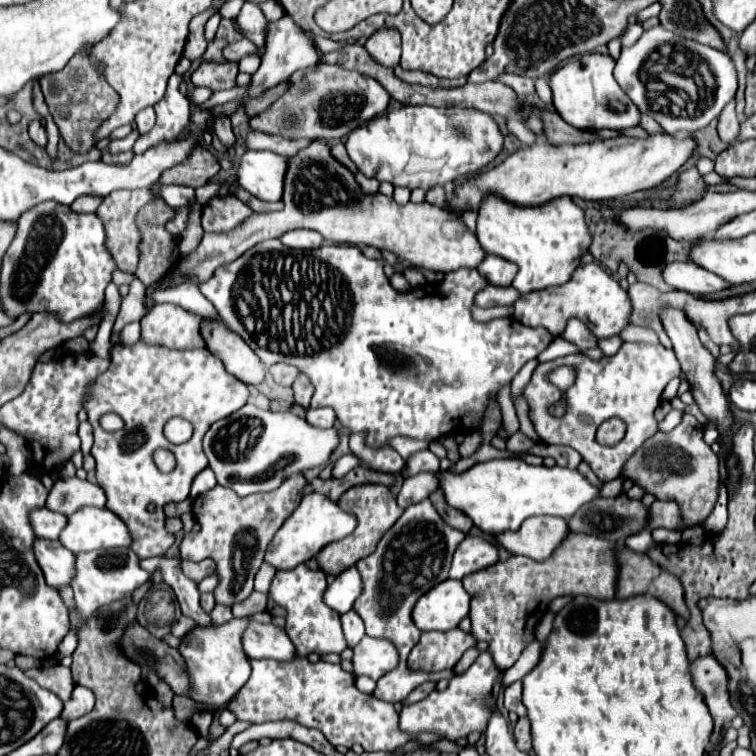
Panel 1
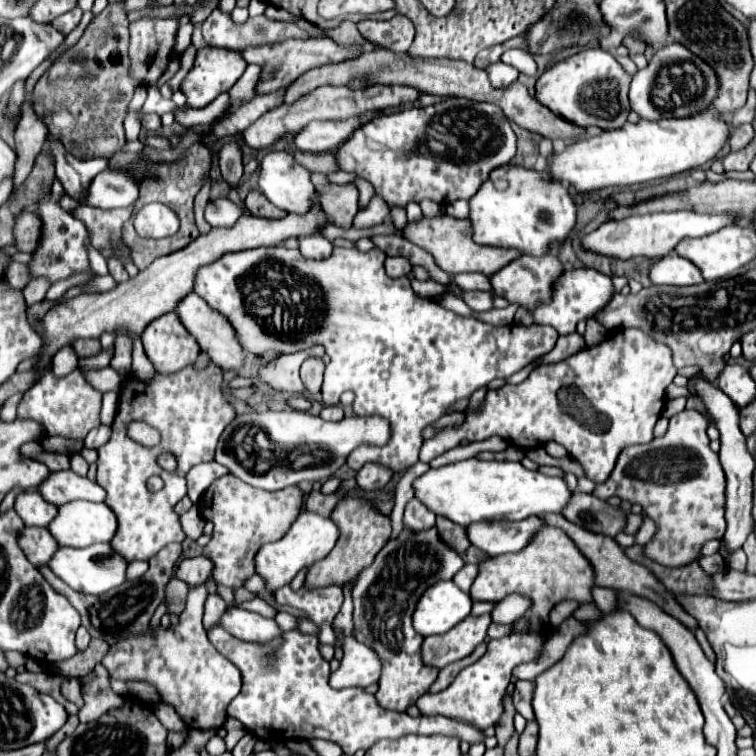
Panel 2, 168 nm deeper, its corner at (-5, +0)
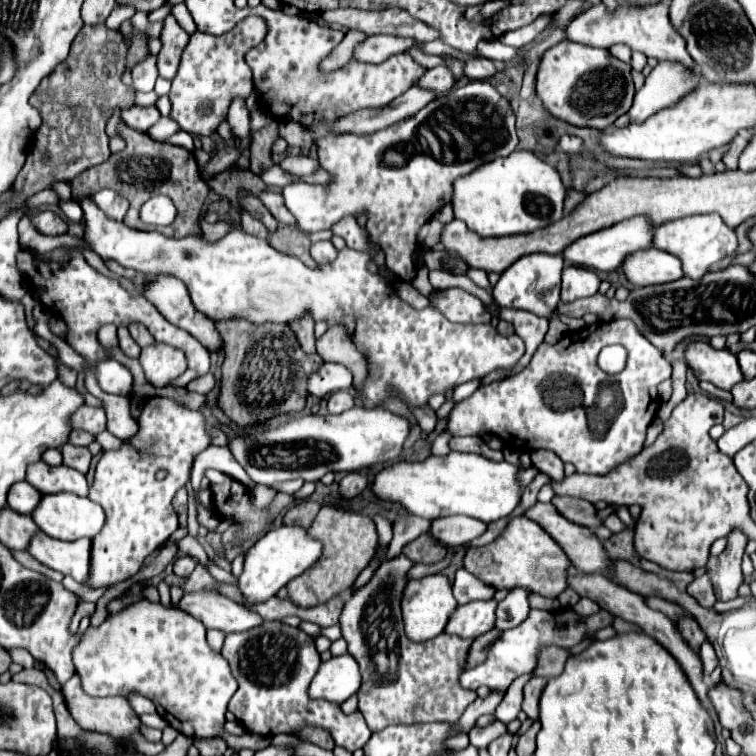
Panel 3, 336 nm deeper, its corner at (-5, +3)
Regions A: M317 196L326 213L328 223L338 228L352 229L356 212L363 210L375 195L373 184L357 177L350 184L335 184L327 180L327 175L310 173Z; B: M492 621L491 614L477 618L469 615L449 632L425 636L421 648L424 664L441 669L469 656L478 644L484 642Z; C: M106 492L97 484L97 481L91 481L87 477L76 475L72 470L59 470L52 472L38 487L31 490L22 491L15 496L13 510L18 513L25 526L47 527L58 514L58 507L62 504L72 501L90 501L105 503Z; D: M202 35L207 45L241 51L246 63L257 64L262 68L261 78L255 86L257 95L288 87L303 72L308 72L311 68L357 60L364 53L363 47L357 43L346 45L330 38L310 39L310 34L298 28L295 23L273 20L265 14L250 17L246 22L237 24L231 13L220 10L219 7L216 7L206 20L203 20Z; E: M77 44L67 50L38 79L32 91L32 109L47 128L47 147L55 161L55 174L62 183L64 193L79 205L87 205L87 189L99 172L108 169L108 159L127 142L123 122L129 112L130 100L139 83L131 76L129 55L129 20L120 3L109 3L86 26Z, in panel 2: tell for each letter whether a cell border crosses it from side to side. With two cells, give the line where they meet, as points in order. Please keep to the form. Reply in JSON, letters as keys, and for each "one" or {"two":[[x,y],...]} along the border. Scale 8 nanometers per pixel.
{"A":{"two":[[353,182],[358,193],[357,203],[359,208]]},"B":"one","C":{"two":[[35,488],[45,499],[56,507]]},"D":{"two":[[309,39],[289,38],[248,46],[241,51]]},"E":{"two":[[47,137],[54,136],[67,151],[81,159],[99,156],[107,159]]}}

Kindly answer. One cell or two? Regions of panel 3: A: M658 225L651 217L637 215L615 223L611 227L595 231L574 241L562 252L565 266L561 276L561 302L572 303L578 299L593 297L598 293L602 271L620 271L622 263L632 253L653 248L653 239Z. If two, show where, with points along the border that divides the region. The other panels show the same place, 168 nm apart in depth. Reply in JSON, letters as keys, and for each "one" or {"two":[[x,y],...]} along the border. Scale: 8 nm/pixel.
{"A":{"two":[[566,265],[586,266],[600,273]]}}

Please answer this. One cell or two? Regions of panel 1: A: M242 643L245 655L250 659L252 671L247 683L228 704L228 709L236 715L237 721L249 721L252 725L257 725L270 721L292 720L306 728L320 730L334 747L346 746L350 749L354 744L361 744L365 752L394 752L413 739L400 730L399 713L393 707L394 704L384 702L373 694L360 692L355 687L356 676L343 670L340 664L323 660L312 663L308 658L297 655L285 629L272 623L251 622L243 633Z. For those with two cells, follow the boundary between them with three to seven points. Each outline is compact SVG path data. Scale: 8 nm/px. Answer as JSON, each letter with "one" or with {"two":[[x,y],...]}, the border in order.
{"A":{"two":[[298,655],[290,661],[278,661],[269,658],[250,659]]}}

